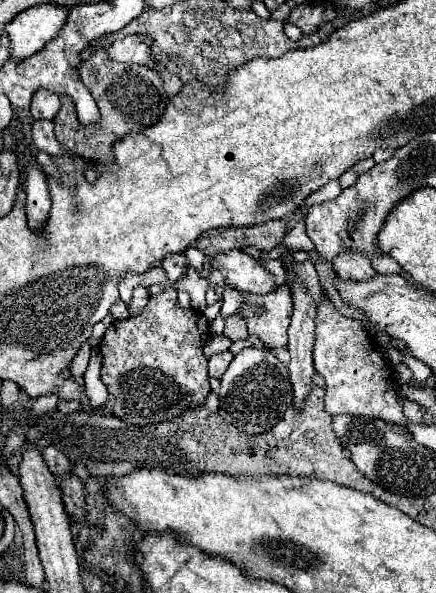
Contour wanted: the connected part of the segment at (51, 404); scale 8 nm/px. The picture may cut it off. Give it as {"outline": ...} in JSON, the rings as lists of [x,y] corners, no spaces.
{"outline":[[[56,393],[45,394],[39,397],[31,408],[35,417],[41,417],[41,415],[45,415],[45,413],[49,413],[49,411],[55,411],[57,409],[57,405],[59,402],[59,398]]]}

